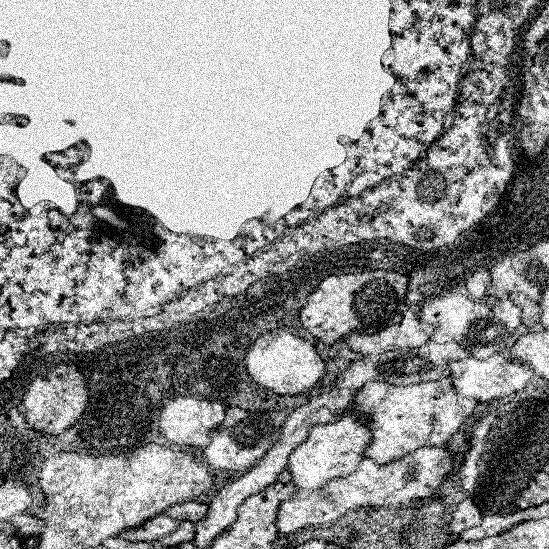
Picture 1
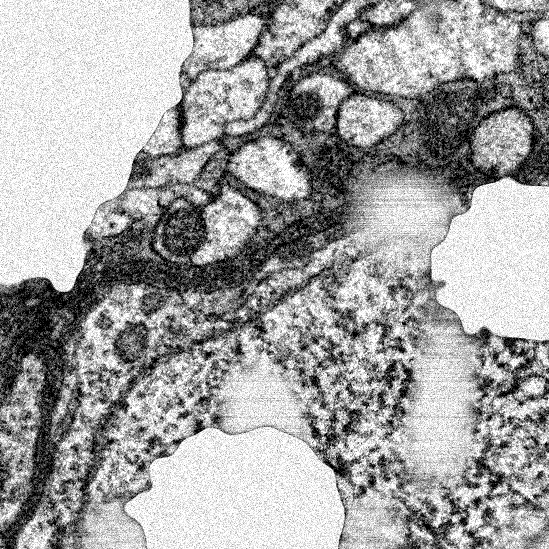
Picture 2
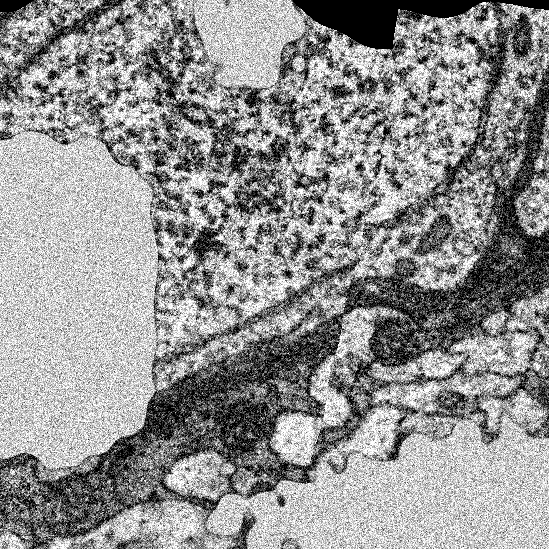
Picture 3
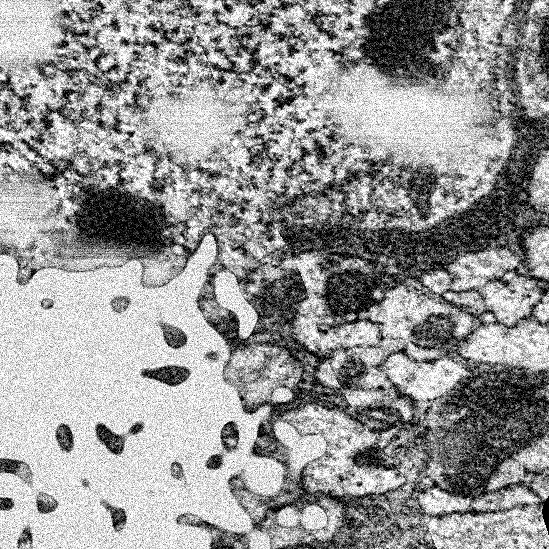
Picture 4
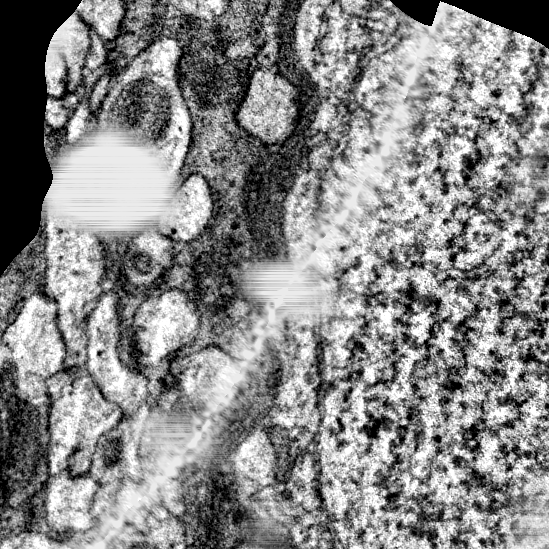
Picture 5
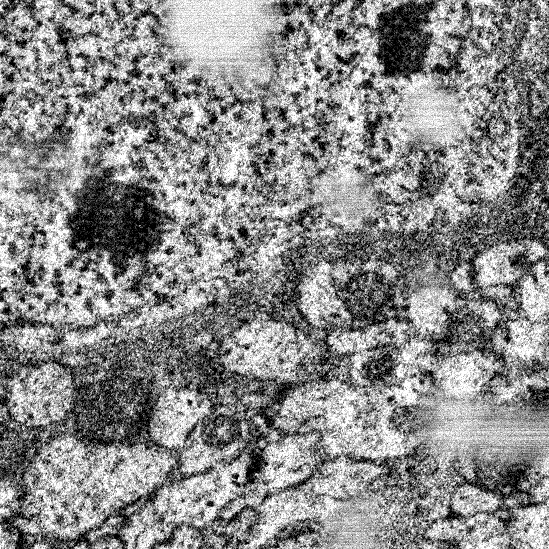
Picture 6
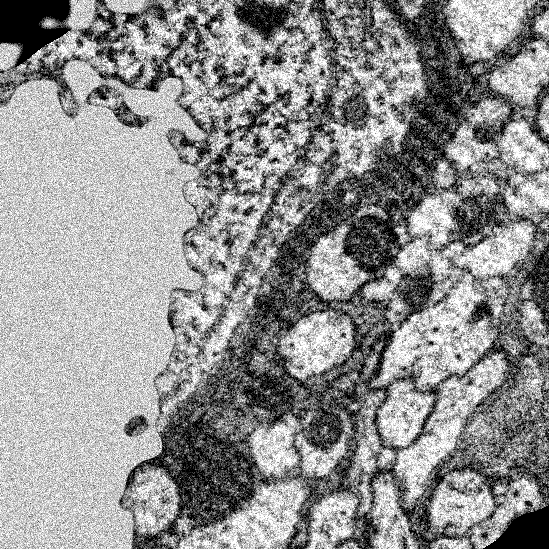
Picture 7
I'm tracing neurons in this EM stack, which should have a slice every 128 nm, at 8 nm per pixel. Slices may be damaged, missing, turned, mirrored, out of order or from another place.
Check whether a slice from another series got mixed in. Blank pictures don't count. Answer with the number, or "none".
none

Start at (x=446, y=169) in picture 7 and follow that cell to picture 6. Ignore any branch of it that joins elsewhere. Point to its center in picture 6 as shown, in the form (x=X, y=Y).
(x=462, y=277)

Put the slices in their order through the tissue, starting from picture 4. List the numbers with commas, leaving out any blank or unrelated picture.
4, 6, 7, 1, 2, 3, 5

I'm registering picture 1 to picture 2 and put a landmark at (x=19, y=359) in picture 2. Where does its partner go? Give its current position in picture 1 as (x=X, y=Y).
(x=543, y=176)

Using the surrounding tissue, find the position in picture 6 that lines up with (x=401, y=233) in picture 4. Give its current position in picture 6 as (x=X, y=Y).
(x=421, y=232)

